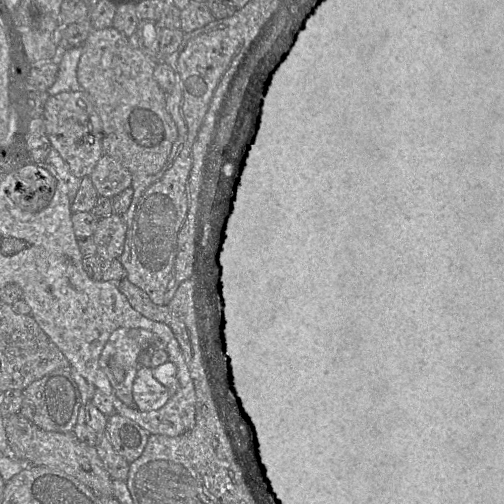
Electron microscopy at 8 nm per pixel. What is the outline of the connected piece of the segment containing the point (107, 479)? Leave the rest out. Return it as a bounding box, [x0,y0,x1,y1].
[4,413,112,497]

